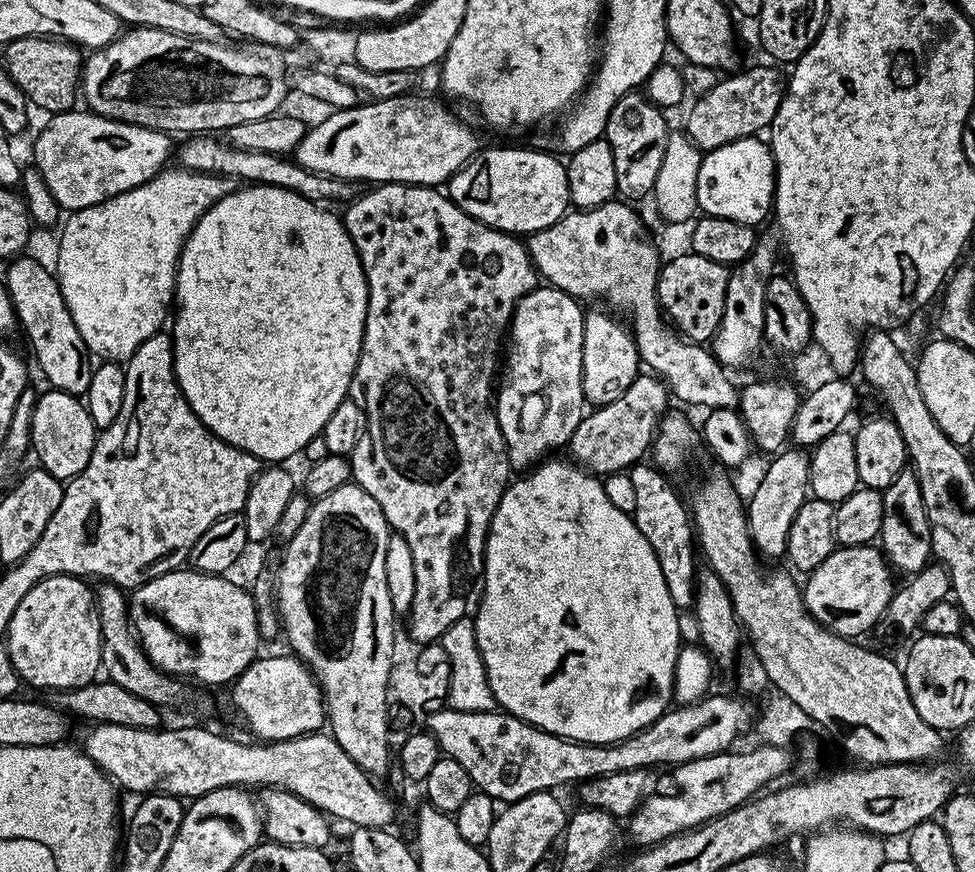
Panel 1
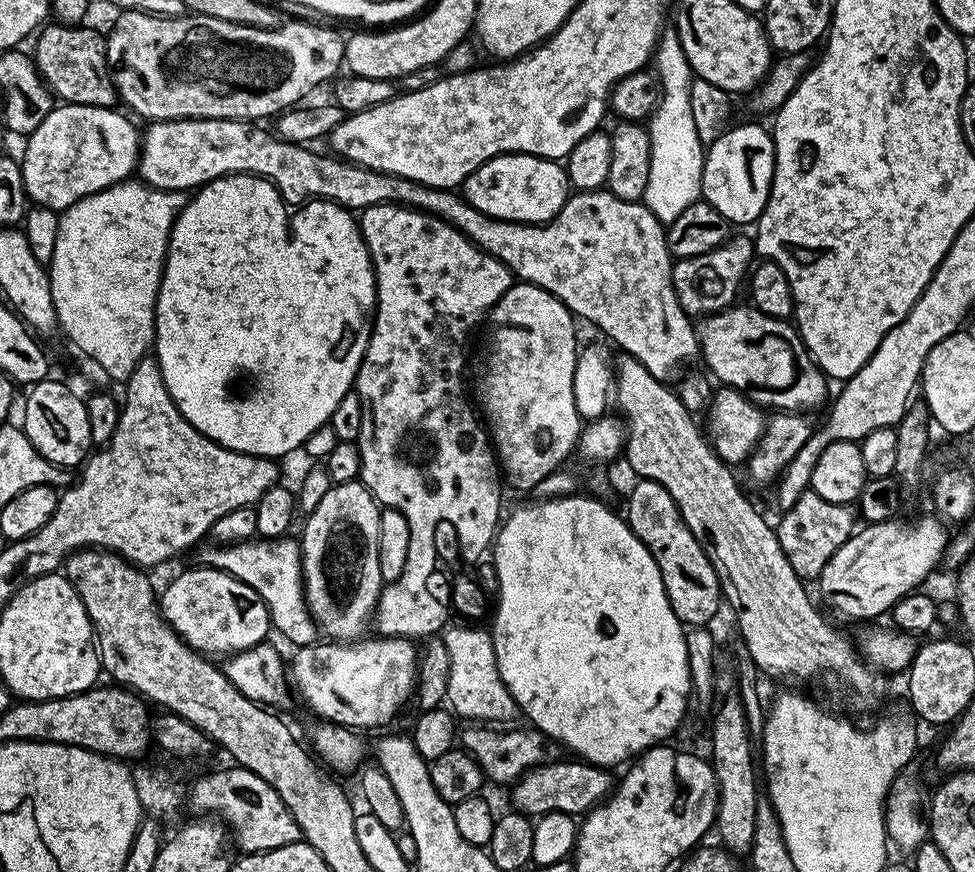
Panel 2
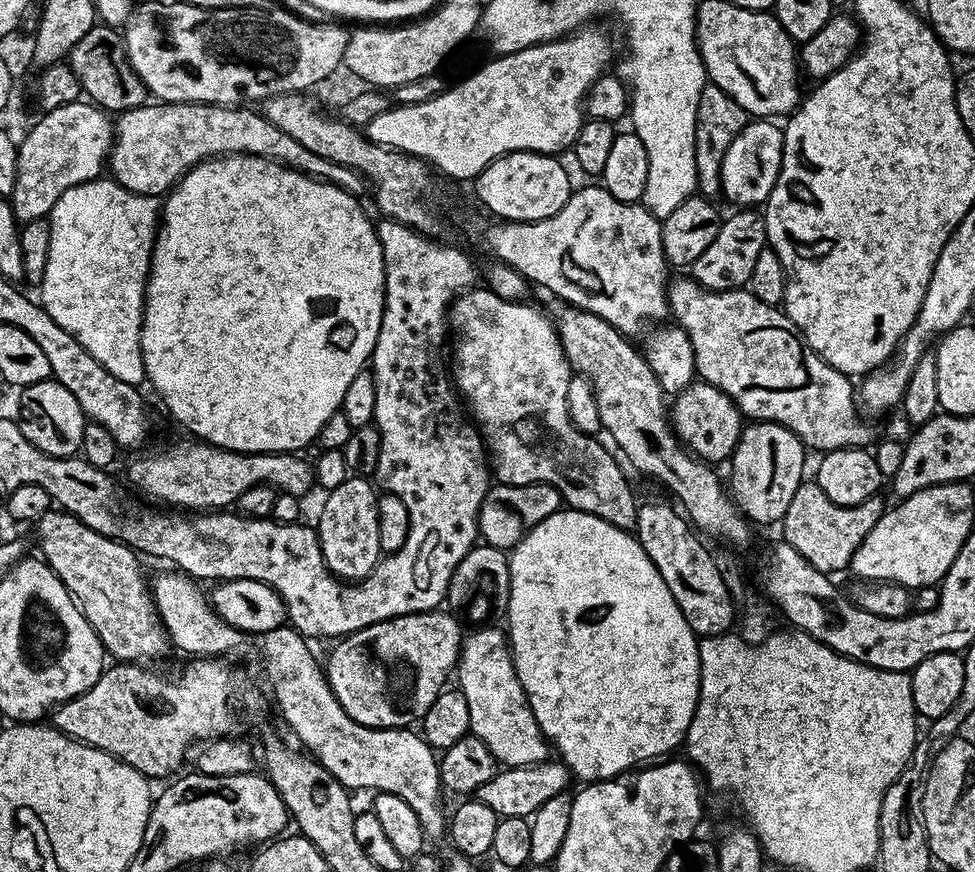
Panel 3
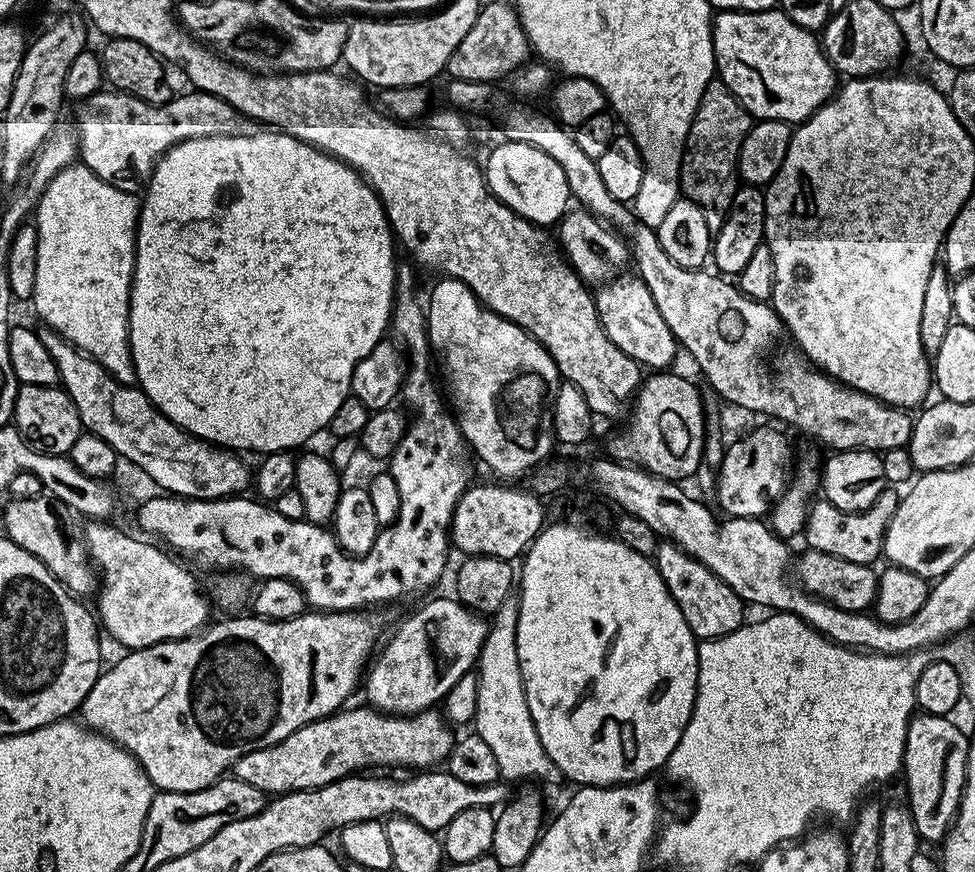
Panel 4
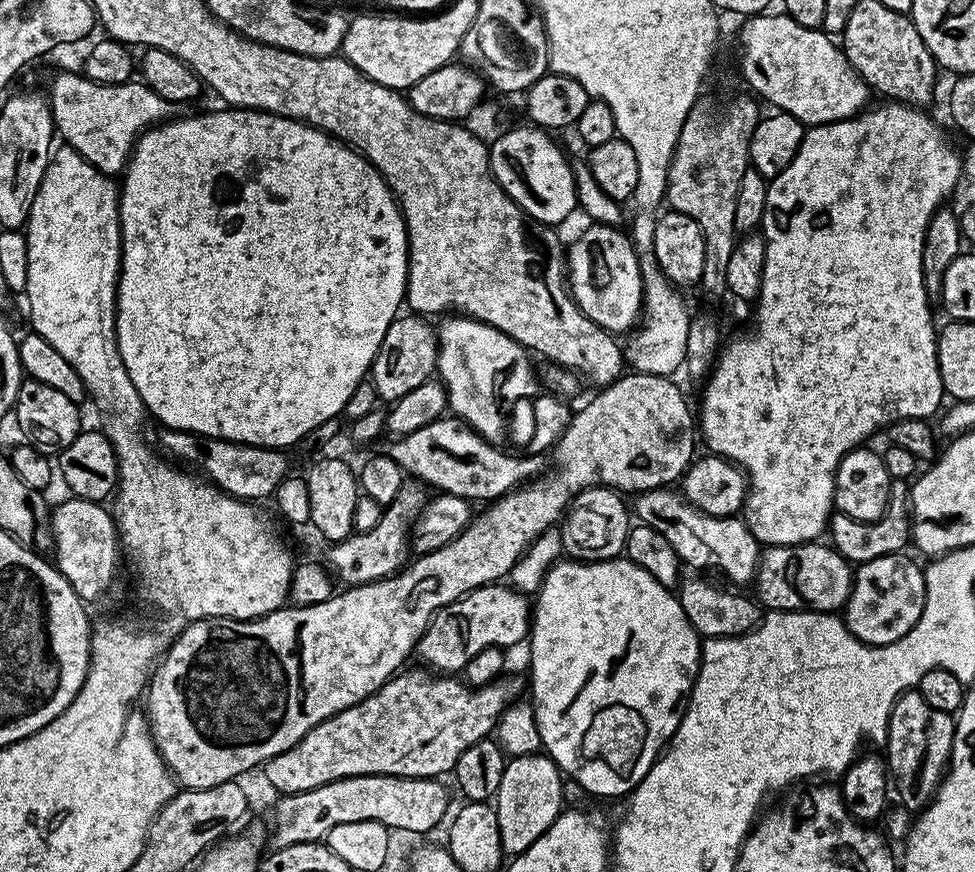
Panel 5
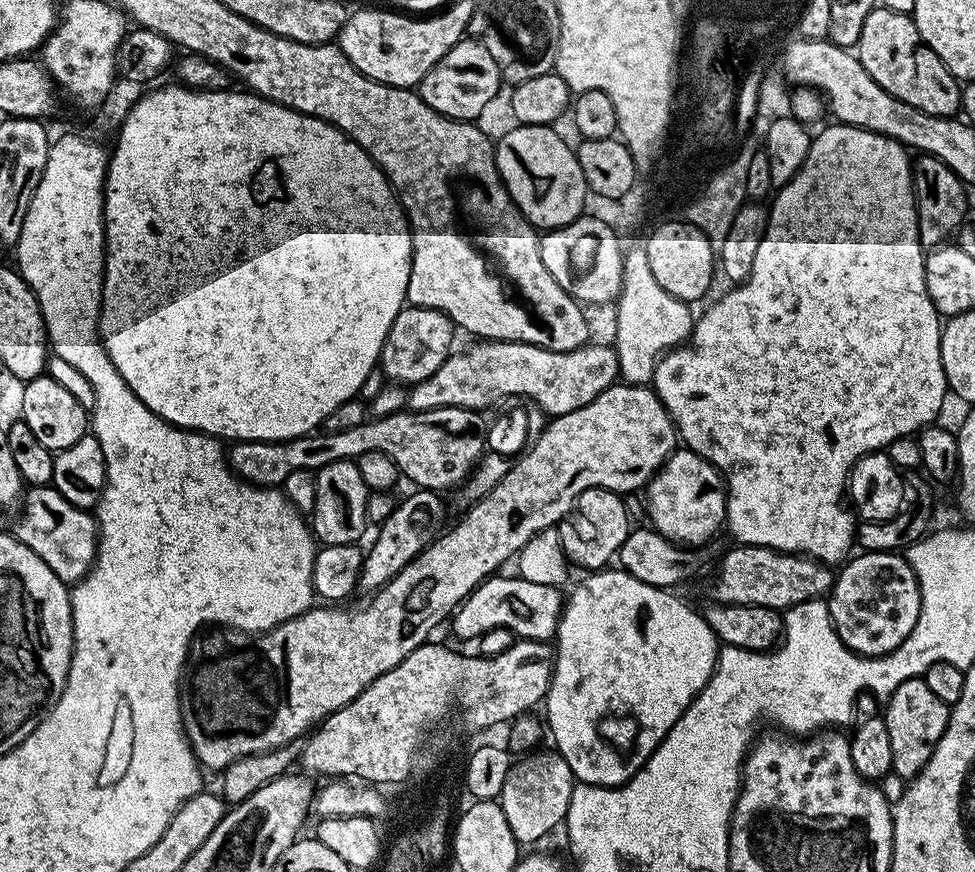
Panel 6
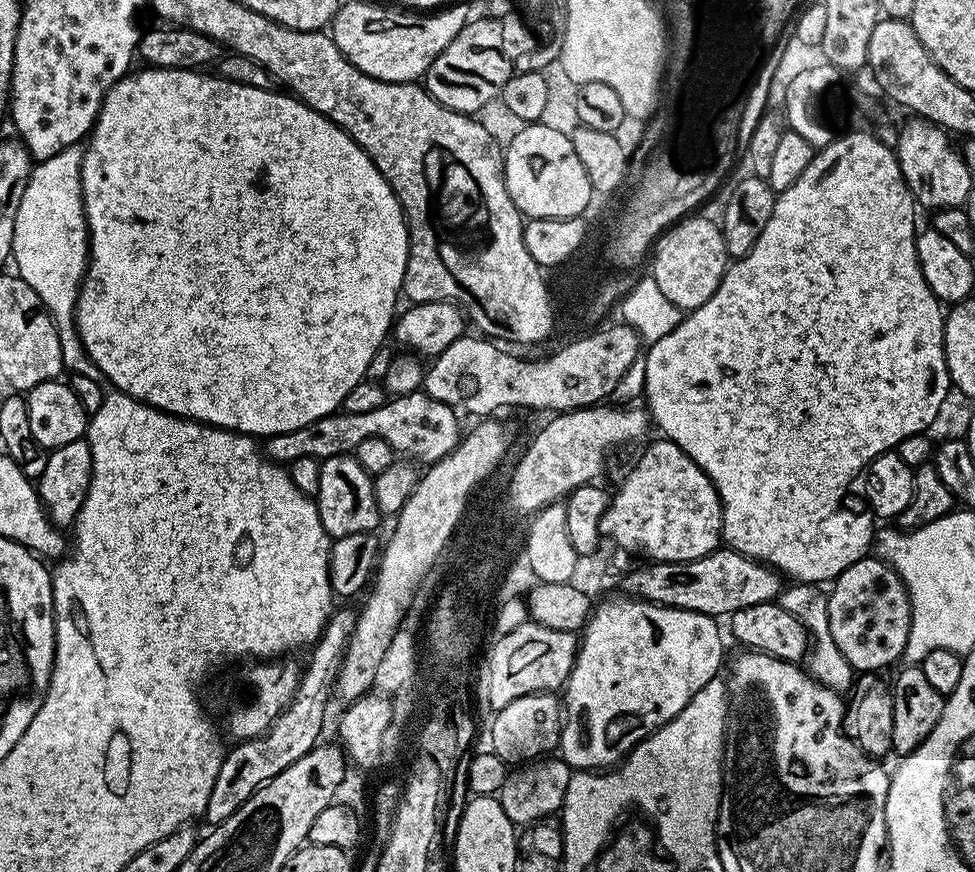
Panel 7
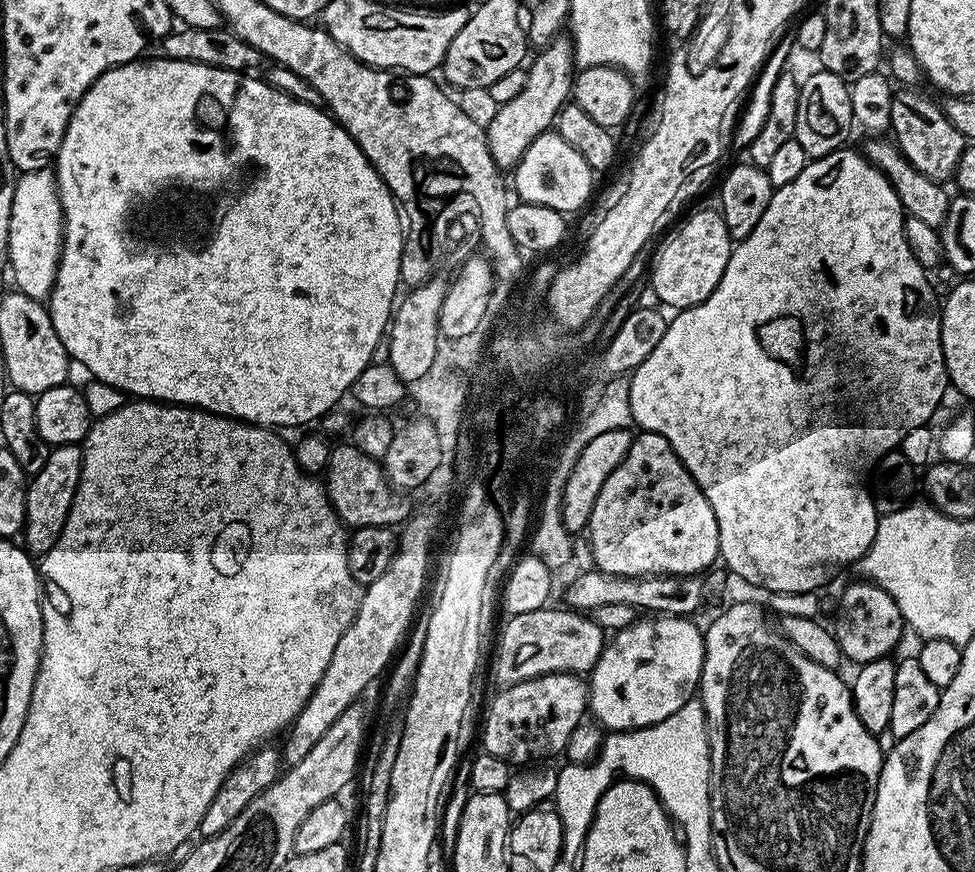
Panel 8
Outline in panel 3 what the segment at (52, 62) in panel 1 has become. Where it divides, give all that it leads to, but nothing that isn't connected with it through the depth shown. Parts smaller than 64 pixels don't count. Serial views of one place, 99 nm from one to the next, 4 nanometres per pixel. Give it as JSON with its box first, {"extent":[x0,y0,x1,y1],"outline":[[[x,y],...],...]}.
{"extent":[66,26,149,114],"outline":[[[97,26],[89,30],[86,38],[82,38],[82,42],[73,46],[66,60],[72,73],[76,75],[83,95],[104,112],[108,114],[129,112],[132,108],[149,103],[149,90],[130,66],[124,49],[123,35],[115,27]]]}

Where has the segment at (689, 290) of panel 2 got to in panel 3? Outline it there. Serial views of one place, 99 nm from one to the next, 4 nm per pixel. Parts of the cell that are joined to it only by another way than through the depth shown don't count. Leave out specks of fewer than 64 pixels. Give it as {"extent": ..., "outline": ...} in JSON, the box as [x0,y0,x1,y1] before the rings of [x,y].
{"extent":[690,210,768,292],"outline":[[[736,210],[732,217],[725,219],[718,230],[718,238],[694,258],[690,265],[691,279],[708,288],[711,292],[731,292],[747,285],[750,274],[754,274],[754,262],[758,262],[758,254],[768,247],[768,235],[764,225],[764,217],[756,210]]]}

